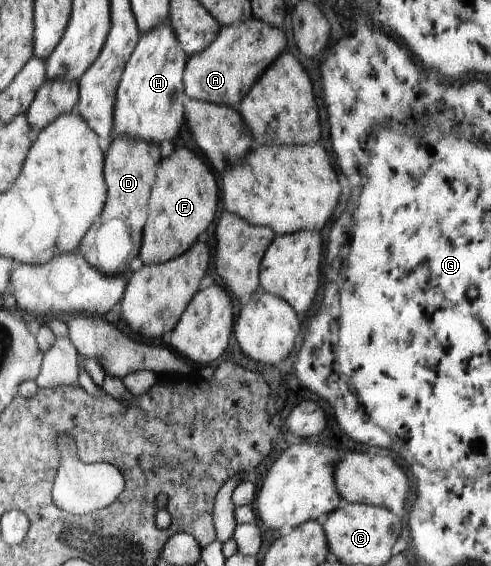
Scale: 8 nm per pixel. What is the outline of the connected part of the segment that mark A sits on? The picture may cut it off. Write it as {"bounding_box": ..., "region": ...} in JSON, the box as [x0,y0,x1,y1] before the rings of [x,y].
{"bounding_box":[183,17,288,109],"region":[[[254,17],[240,23],[221,26],[216,39],[208,47],[187,59],[183,71],[183,86],[187,99],[237,109],[241,99],[260,79],[264,71],[284,53],[288,39],[280,29]]]}

